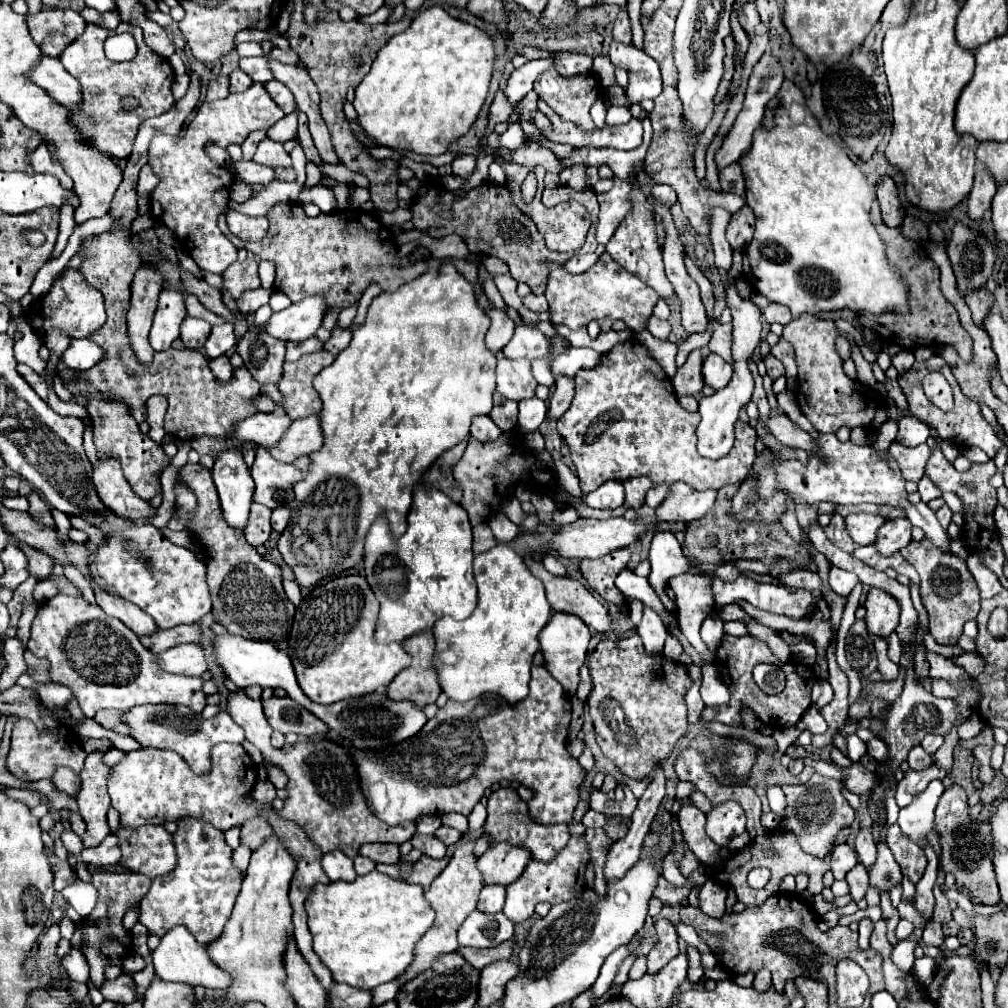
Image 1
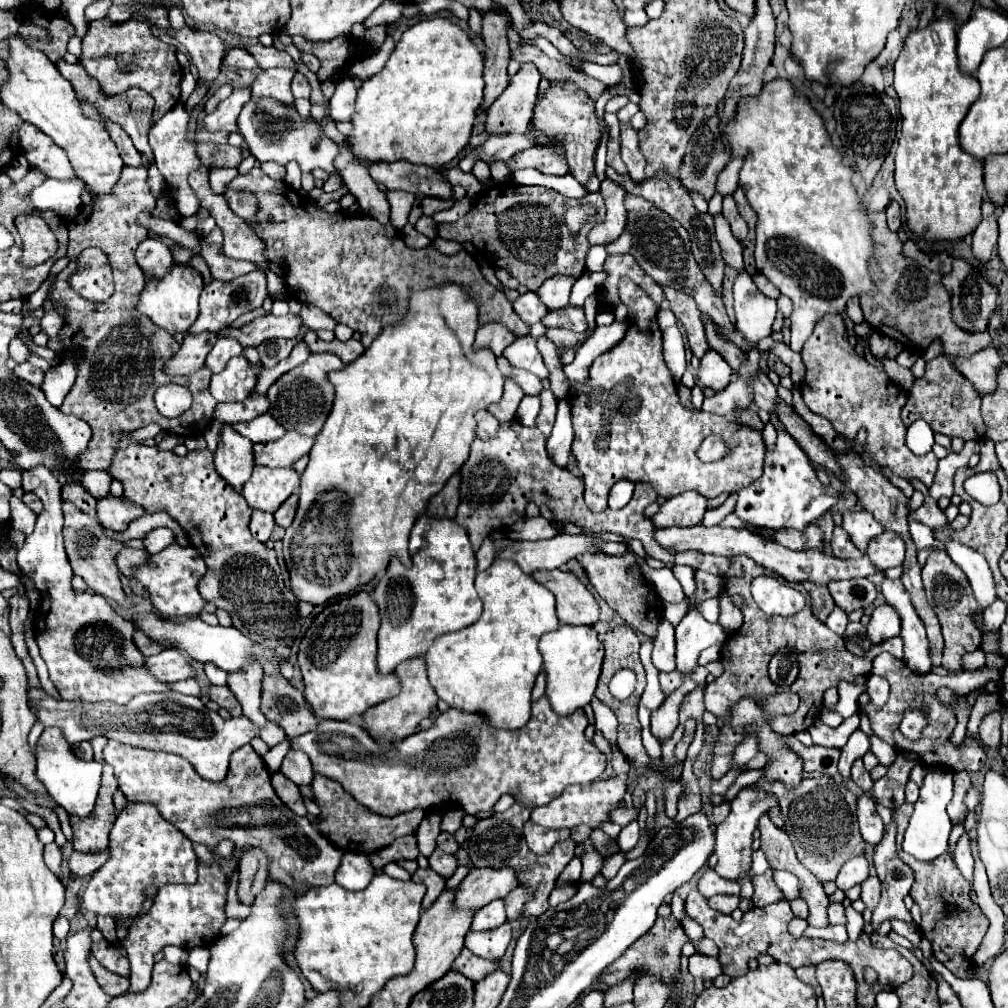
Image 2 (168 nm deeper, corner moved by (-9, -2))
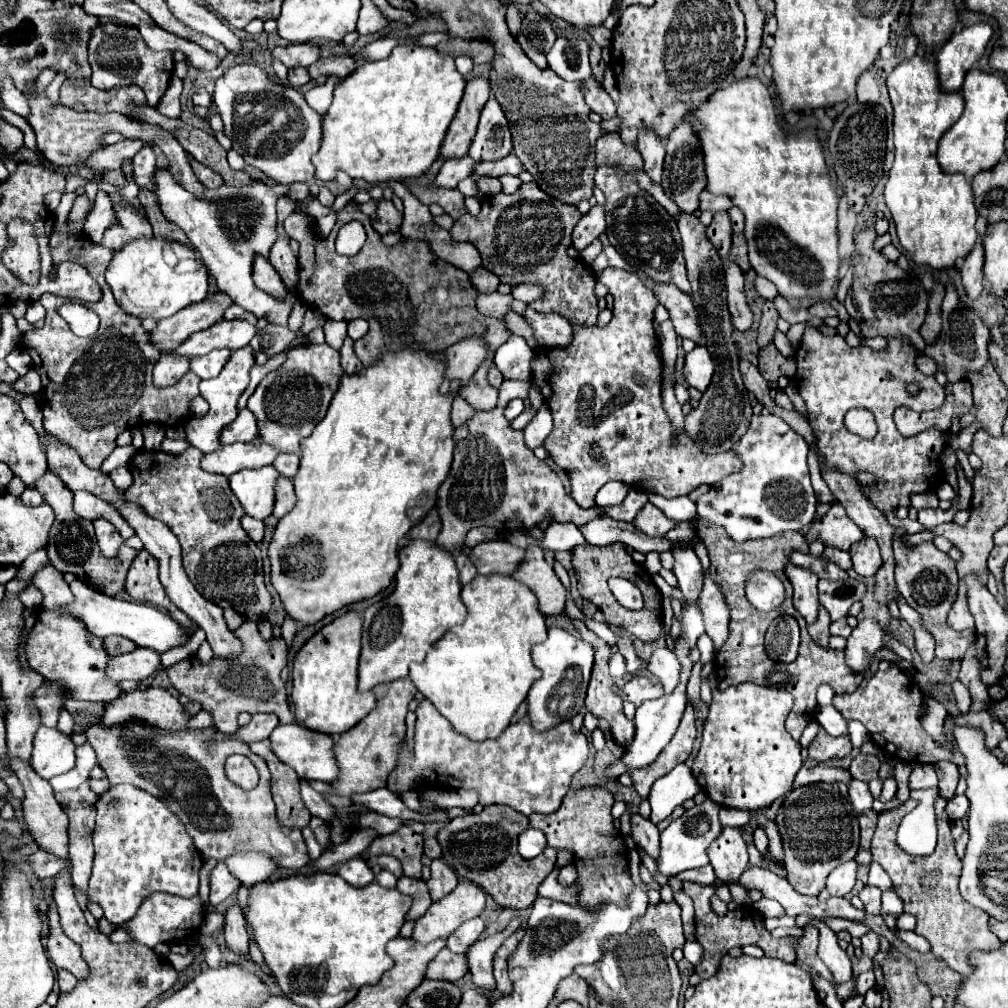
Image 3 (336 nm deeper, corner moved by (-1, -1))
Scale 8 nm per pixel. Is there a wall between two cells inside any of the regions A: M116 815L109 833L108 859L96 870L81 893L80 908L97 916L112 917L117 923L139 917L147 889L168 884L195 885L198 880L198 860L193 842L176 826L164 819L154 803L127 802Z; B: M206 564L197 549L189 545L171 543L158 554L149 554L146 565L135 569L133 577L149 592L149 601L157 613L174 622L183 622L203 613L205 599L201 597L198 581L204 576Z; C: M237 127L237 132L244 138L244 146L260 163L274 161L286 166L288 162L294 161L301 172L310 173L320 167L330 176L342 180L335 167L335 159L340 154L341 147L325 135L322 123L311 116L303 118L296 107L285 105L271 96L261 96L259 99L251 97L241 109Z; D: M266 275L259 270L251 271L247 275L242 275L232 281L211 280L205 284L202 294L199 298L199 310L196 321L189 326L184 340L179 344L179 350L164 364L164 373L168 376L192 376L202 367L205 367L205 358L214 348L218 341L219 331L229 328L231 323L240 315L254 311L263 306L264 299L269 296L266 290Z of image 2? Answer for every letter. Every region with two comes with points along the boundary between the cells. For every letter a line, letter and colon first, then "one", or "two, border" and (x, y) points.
A: one
B: one
C: one
D: two, border (187, 334), (194, 335), (204, 331), (216, 334)

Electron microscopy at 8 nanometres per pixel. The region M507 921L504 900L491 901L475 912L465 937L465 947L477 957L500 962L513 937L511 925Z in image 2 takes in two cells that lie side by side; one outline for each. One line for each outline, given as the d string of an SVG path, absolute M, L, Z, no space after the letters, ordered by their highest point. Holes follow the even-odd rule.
M496 899L491 901L484 908L475 912L469 932L481 932L496 929L504 922L507 922L504 900Z
M504 922L496 929L489 931L468 932L465 937L465 947L477 957L500 962L510 945L512 934L511 925Z

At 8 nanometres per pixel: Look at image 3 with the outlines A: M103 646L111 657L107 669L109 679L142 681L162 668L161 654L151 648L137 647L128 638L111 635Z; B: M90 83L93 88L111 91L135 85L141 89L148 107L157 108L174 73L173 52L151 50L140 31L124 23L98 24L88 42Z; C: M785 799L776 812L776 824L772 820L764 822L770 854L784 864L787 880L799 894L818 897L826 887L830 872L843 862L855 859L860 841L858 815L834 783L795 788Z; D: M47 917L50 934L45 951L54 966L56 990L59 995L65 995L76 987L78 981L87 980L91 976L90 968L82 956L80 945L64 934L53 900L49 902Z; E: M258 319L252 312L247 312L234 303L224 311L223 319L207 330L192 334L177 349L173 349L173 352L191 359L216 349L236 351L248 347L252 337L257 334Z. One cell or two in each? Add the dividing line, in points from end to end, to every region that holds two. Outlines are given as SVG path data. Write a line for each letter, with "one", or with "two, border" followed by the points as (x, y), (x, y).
A: two, border (136, 646), (132, 651), (111, 657)
B: one
C: two, border (776, 823), (782, 845), (783, 862)
D: two, border (54, 968), (57, 966), (66, 969), (78, 980)
E: two, border (222, 319), (246, 319), (255, 325)

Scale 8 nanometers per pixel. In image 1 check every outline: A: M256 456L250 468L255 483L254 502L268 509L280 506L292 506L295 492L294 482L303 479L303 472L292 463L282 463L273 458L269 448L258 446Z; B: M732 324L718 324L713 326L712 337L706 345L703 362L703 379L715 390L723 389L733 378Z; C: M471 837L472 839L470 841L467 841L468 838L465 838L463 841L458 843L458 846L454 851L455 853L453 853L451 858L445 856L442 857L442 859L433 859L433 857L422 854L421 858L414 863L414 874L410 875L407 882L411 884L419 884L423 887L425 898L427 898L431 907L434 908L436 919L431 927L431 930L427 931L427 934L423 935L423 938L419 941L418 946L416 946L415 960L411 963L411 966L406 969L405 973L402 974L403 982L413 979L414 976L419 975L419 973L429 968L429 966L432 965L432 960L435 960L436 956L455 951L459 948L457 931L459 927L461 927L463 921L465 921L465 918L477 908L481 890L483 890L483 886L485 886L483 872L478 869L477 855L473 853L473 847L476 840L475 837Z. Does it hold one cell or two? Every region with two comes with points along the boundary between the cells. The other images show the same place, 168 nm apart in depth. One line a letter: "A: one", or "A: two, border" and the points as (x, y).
A: one
B: two, border (707, 352), (719, 354), (732, 365)
C: two, border (450, 858), (444, 868), (430, 883), (426, 892)

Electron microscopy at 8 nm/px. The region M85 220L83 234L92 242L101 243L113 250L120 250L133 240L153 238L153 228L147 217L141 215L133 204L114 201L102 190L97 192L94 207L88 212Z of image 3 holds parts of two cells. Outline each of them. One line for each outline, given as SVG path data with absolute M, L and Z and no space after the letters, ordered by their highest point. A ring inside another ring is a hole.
M102 190L97 192L94 207L88 212L83 226L83 234L92 242L101 243L108 227L115 223L113 203L113 198L106 196L105 192Z
M114 201L113 209L116 221L104 233L101 244L113 250L120 250L133 240L153 238L150 221L141 215L133 204Z

